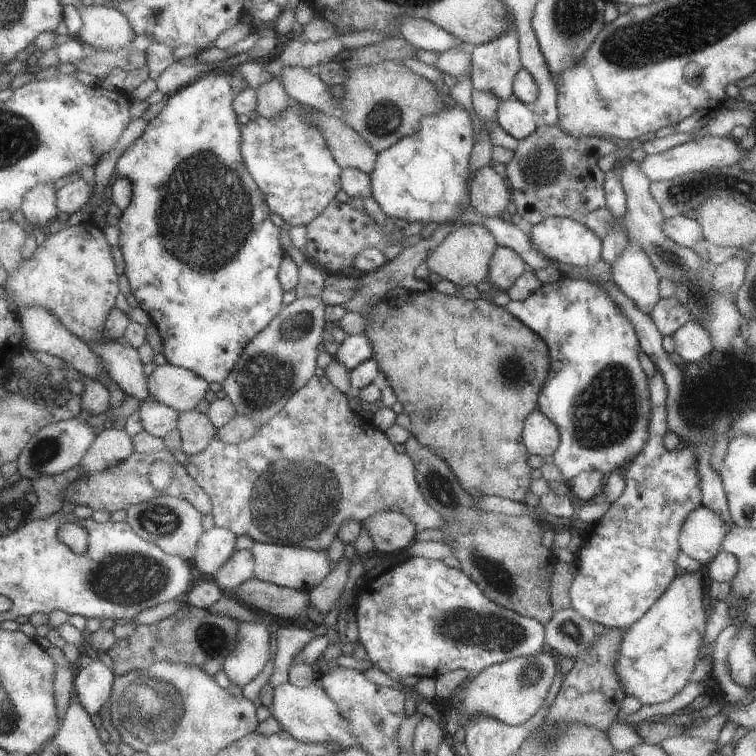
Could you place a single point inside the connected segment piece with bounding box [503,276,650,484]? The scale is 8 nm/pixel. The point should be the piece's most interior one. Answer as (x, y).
(596, 393)

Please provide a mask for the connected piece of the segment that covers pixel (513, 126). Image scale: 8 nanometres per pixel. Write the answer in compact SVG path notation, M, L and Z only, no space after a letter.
M517 98L503 100L495 114L500 128L520 140L529 135L539 124L532 106Z

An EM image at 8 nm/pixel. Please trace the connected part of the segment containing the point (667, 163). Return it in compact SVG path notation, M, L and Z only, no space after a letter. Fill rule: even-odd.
M731 135L705 136L685 141L661 153L647 154L639 167L651 182L654 182L681 177L683 174L699 173L716 167L736 166L748 153Z

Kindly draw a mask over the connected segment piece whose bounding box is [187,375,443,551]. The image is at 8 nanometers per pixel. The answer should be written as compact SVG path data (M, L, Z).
M326 375L321 377L313 376L306 386L293 392L292 398L282 407L282 410L277 415L274 415L266 424L263 424L252 438L240 444L228 444L220 437L216 437L204 452L189 456L187 469L198 481L198 484L201 484L213 498L214 506L212 514L215 517L216 526L228 527L239 537L242 535L251 536L254 538L255 543L295 544L296 546L303 546L315 551L327 551L330 544L332 544L332 540L336 538L338 529L345 520L352 519L362 522L370 515L384 511L398 511L407 516L414 522L417 532L422 532L422 530L426 530L427 528L440 529L443 526L440 514L434 508L428 506L426 497L419 489L412 459L406 453L397 452L385 432L377 427L372 420L368 420L364 414L350 405L347 396L341 390L338 390L335 384L332 384Z

